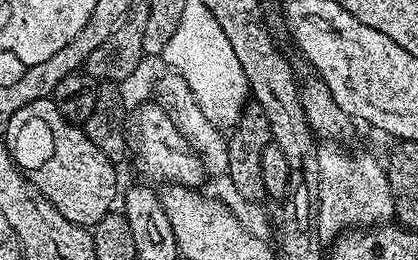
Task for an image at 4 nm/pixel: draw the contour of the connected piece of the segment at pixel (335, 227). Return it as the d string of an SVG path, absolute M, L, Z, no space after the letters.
M324 140L319 143L318 167L318 236L324 244L335 243L336 239L349 232L361 228L371 228L391 223L395 219L394 196L390 192L390 184L385 167L372 154L347 154L336 140Z

